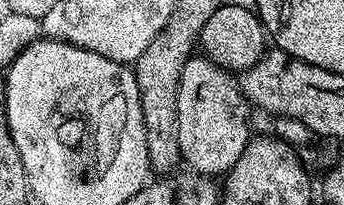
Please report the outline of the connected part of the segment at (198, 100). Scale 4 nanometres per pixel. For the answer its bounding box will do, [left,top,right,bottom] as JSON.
[178,55,252,175]

